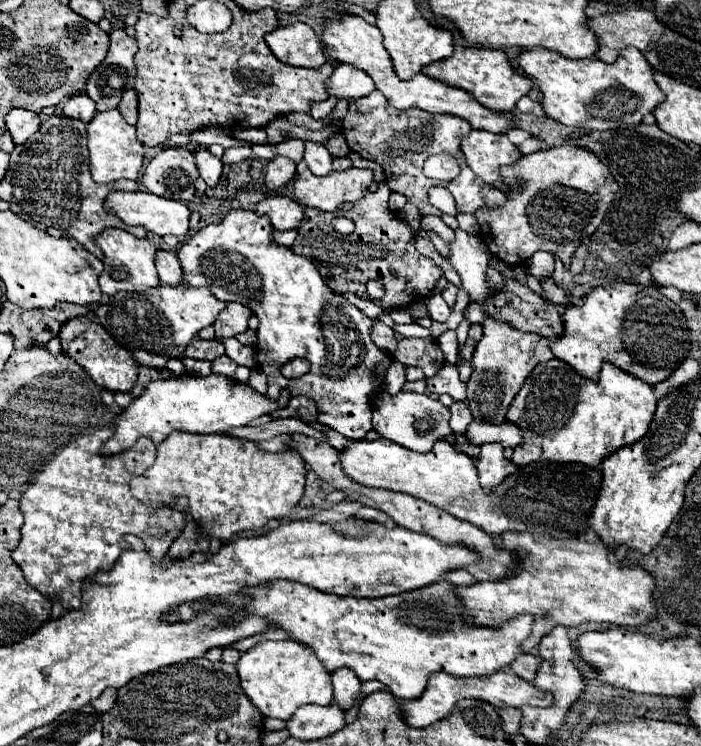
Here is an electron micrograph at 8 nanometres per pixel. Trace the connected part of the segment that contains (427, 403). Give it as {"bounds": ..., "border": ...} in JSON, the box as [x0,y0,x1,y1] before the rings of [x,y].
{"bounds":[373,393,451,453],"border":[[[395,393],[385,397],[385,401],[379,401],[377,409],[373,411],[373,429],[383,439],[399,443],[417,453],[425,453],[437,439],[443,439],[451,433],[449,417],[449,409],[425,393]]]}

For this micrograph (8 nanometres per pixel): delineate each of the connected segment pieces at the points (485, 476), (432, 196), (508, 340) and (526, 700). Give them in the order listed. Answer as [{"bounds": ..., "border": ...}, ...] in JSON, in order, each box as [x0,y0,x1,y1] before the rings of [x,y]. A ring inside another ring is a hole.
[{"bounds":[477,445,517,489],"border":[[[483,445],[481,455],[477,459],[477,471],[479,471],[479,483],[483,489],[495,489],[503,483],[505,477],[517,471],[517,467],[505,459],[501,445]]]},{"bounds":[429,187,457,215],"border":[[[433,187],[431,191],[429,191],[429,201],[437,207],[437,209],[441,209],[443,213],[447,213],[447,215],[457,215],[457,211],[455,211],[455,201],[453,201],[453,197],[447,193],[447,189],[445,187]]]},{"bounds":[467,317,539,423],"border":[[[485,317],[481,327],[483,327],[483,337],[477,343],[471,359],[473,373],[471,379],[467,381],[467,401],[473,417],[481,417],[481,421],[489,423],[503,423],[513,397],[517,395],[527,375],[537,365],[535,347],[539,343],[539,335],[523,333],[509,323],[495,321],[493,317]]]},{"bounds":[399,669,549,727],"border":[[[501,669],[501,673],[491,673],[485,677],[449,677],[445,673],[433,673],[429,677],[429,683],[425,687],[425,693],[419,699],[413,701],[399,701],[401,717],[411,727],[427,727],[435,721],[441,721],[453,713],[453,707],[461,699],[479,699],[489,701],[493,707],[545,707],[549,705],[549,697],[535,689],[535,685],[523,681],[515,673],[509,673],[509,669]]]}]

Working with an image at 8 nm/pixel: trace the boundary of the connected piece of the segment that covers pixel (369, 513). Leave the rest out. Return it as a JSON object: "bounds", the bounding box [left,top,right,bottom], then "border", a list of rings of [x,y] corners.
{"bounds":[353,506,393,527],"border":[[[362,506],[353,517],[355,519],[376,521],[385,525],[386,527],[389,527],[389,524],[393,522],[393,520],[383,511],[367,506]]]}

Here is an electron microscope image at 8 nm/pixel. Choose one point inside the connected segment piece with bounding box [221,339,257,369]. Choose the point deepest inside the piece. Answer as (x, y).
(242, 355)

